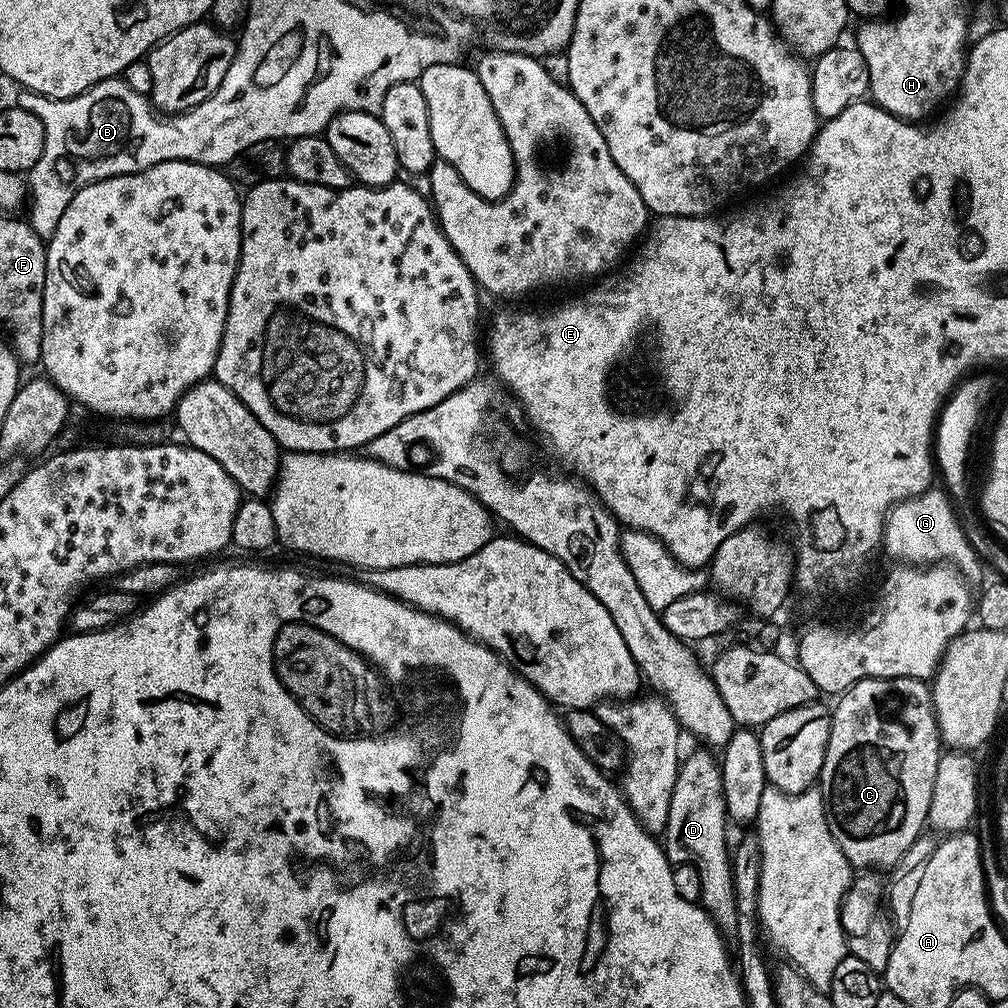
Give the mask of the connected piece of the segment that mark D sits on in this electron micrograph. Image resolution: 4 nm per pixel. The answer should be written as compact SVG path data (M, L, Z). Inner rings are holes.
M707 747L697 749L680 761L674 794L670 798L670 814L662 833L662 847L673 865L689 864L696 871L700 879L699 903L720 929L720 935L732 938L738 930L738 904L732 881L730 840L728 844L730 821L722 794L720 762Z

